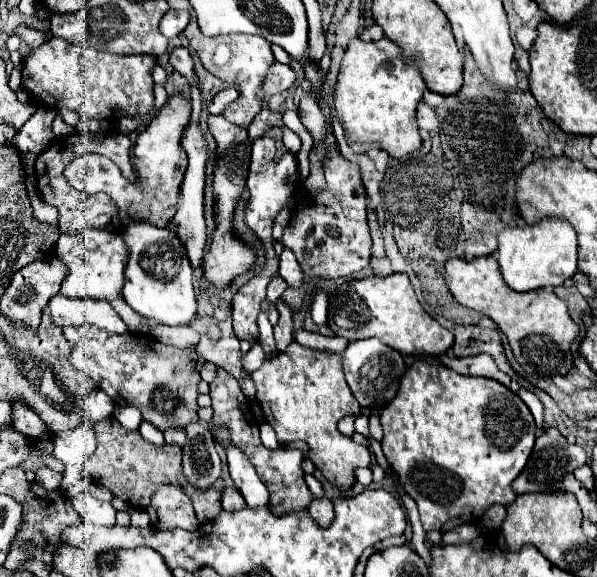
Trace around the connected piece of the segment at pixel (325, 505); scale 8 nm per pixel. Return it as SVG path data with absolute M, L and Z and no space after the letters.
M323 498L323 500L313 500L311 506L309 506L309 514L313 520L319 520L317 526L331 526L331 520L333 520L333 504L331 500Z

